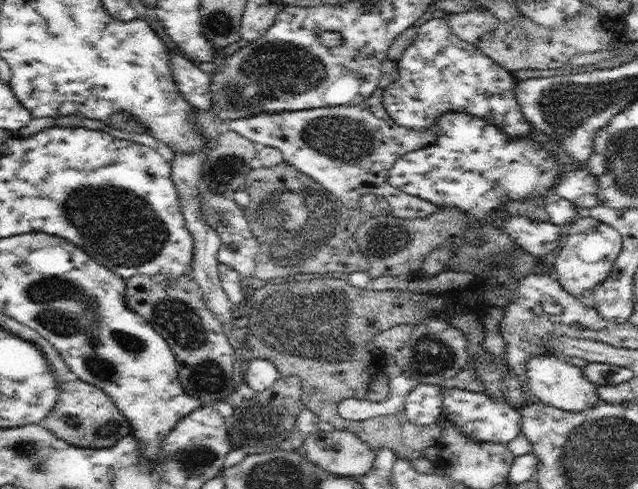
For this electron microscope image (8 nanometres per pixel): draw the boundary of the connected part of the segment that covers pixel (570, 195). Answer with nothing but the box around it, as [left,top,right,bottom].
[552,168,601,211]

